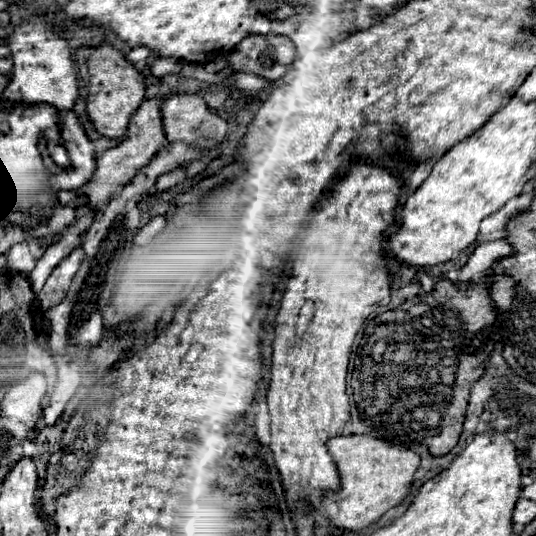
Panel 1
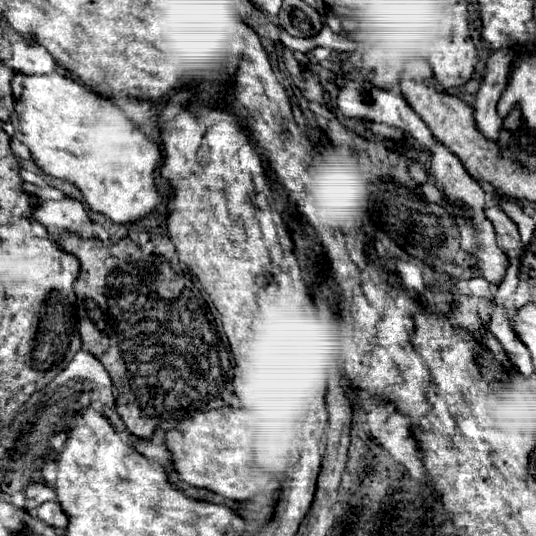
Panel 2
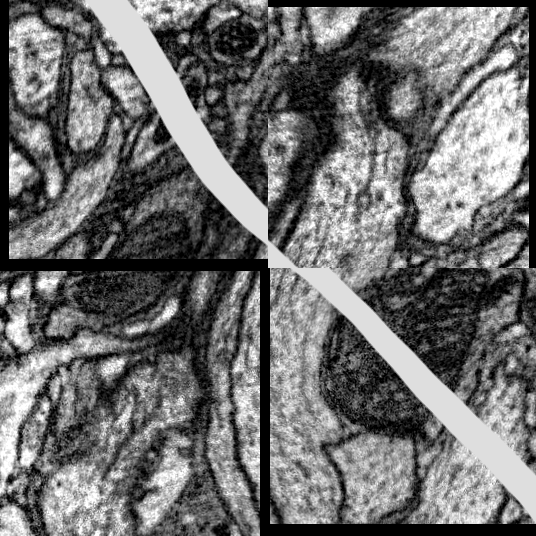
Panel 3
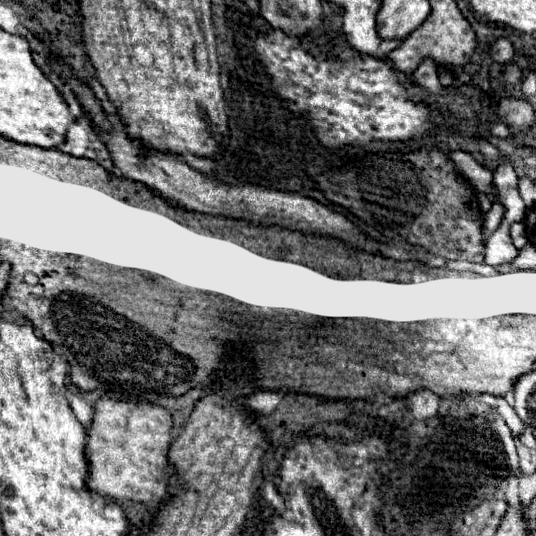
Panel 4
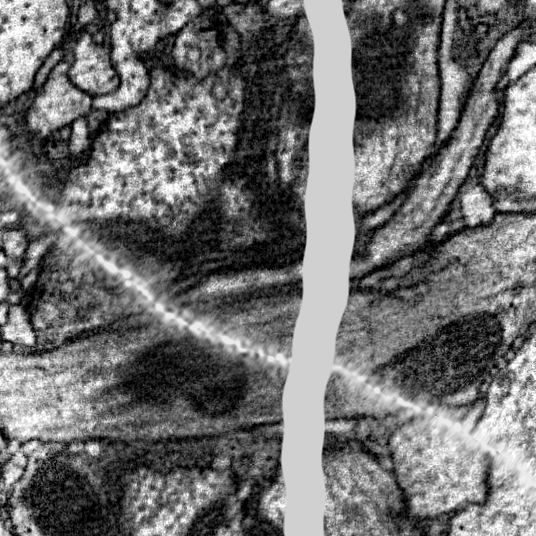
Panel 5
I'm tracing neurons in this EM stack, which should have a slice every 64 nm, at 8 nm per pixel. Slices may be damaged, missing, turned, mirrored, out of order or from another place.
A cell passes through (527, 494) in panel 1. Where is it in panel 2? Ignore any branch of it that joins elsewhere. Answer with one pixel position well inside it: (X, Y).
(38, 493)

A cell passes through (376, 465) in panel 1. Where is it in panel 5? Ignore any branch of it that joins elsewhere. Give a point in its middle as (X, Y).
(441, 463)

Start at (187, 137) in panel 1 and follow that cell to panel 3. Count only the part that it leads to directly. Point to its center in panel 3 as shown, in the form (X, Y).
(132, 93)

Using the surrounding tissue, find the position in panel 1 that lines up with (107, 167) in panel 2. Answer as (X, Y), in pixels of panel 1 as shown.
(454, 213)

